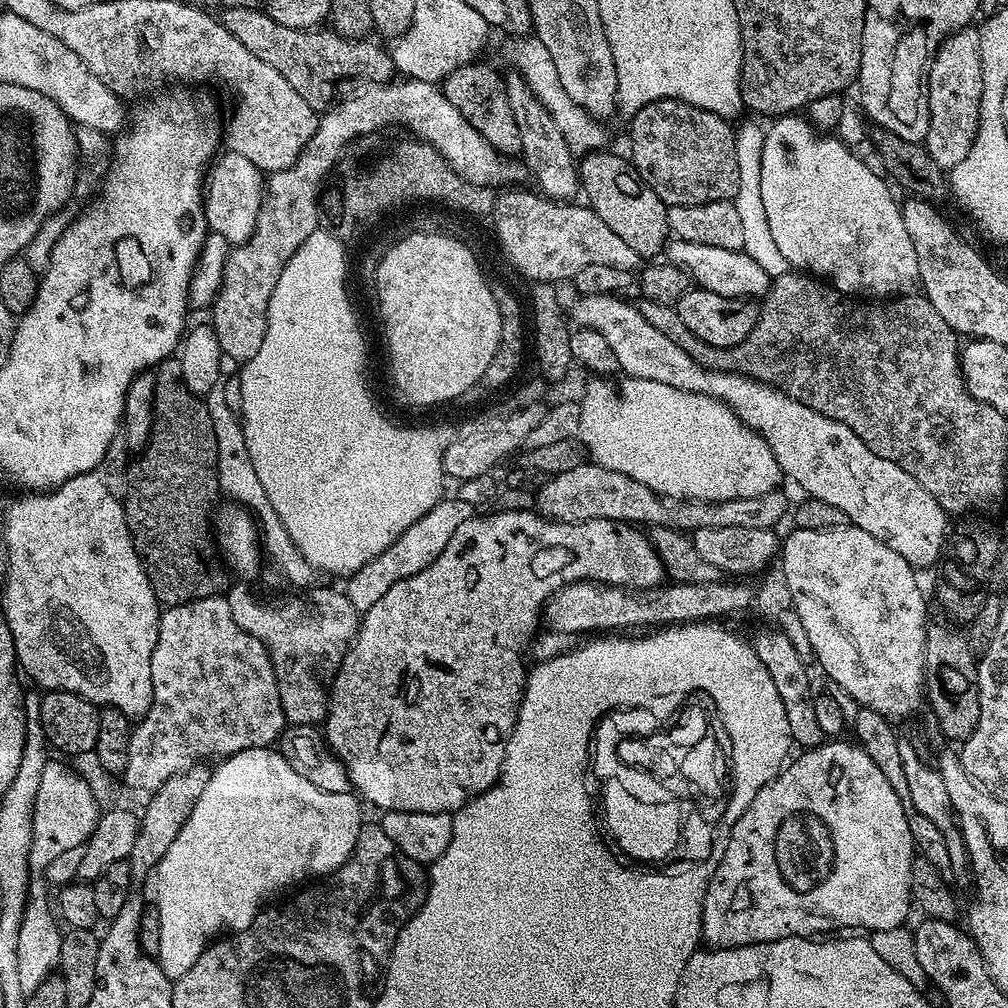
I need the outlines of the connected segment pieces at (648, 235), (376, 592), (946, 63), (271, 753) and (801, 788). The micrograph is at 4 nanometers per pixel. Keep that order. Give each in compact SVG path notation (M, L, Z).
M606 150L591 151L587 155L579 157L578 169L579 187L582 189L583 195L588 195L587 207L596 212L598 218L602 218L602 222L606 222L606 226L610 226L610 230L614 230L614 234L618 234L618 238L622 238L622 242L626 242L626 246L630 246L630 250L634 250L642 258L659 257L656 255L659 252L661 255L670 236L668 231L669 205L664 204L662 198L658 198L658 194L654 194L654 190L650 190L650 186L646 186L646 182L641 180L631 159L624 157L623 160L622 157L615 156L614 153L606 152Z
M443 497L422 518L414 522L414 525L408 526L382 554L351 574L345 583L347 586L344 586L344 593L350 598L351 604L363 614L374 606L374 603L378 602L395 582L409 580L414 574L421 573L426 566L438 558L439 554L442 554L442 550L453 538L454 531L462 526L462 522L471 520L475 514L476 506L463 497Z
M969 26L945 36L926 77L928 98L928 134L926 147L930 158L938 166L951 170L970 154L970 146L976 141L980 99L982 98L982 58L978 54L979 27Z
M275 747L242 750L233 756L223 757L217 764L220 765L217 766L216 772L214 768L208 777L206 790L202 790L202 798L198 798L194 810L190 810L182 830L178 830L178 838L174 838L174 842L170 842L166 854L156 865L154 873L154 879L156 879L154 907L158 914L158 952L154 956L160 961L162 971L173 982L182 974L186 974L186 970L190 970L190 966L194 966L194 962L198 962L198 958L208 949L208 945L217 938L223 937L225 934L235 934L246 930L246 926L250 926L258 913L271 901L268 899L271 896L278 895L287 884L292 884L295 880L305 879L304 881L307 881L309 878L323 878L328 873L341 868L346 862L346 858L350 858L350 854L360 837L362 827L362 821L360 821L361 801L348 790L342 793L320 790L318 786L314 786L313 782L308 782L306 778L296 773L282 752Z
M844 738L833 739L831 742L821 744L820 747L801 751L799 753L801 756L796 761L793 759L785 763L779 774L769 784L764 784L762 790L758 790L758 794L754 794L754 802L746 806L738 822L727 833L726 843L716 860L716 869L708 883L706 898L702 906L700 935L705 945L716 950L734 950L738 946L765 944L791 936L816 938L821 934L836 934L839 933L836 932L839 928L848 928L844 930L868 928L869 933L874 933L878 930L898 928L905 923L904 919L908 916L908 904L913 903L910 874L914 859L914 845L908 825L908 815L904 812L894 786L890 786L882 770L874 766L874 758L870 758L870 754L866 754L859 744L855 742L847 744L846 741L847 739Z

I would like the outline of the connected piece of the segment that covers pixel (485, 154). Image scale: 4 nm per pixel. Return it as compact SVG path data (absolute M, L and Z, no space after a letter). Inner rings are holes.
M404 78L397 82L386 84L372 84L365 90L361 96L356 96L353 100L348 100L336 112L336 120L332 116L321 115L319 117L316 133L312 135L312 141L309 142L300 156L292 164L292 167L273 172L267 177L264 185L264 197L258 210L258 222L254 226L254 234L244 244L237 244L228 253L228 261L224 267L224 277L220 293L216 296L216 301L212 303L210 309L210 323L212 329L218 334L220 348L225 356L234 358L239 364L244 365L247 360L254 358L258 354L258 349L262 347L262 338L266 338L266 326L268 325L268 307L270 298L274 294L274 286L290 258L310 238L310 234L317 231L318 228L318 197L322 192L322 185L326 177L333 171L337 163L338 155L332 149L332 127L335 126L338 131L345 132L348 136L358 136L357 138L367 137L368 132L375 128L384 128L387 124L401 124L404 128L409 128L411 135L417 140L424 141L433 147L434 150L442 156L462 179L468 180L472 184L485 186L520 186L524 179L529 179L530 173L525 167L523 159L515 155L500 152L471 122L457 110L455 103L451 99L444 97L443 87L437 86L430 81L418 81Z

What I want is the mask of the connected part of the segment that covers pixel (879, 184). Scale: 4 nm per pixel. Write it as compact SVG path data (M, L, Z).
M800 114L777 116L767 125L760 155L762 210L766 210L766 222L770 226L767 239L780 251L781 258L788 263L785 265L811 274L839 292L863 294L868 298L913 295L920 283L918 254L914 254L914 242L906 230L906 222L902 222L901 205L898 200L896 204L888 189L889 181L881 173L870 170L849 145L838 138L827 140L824 136L827 135L818 134Z

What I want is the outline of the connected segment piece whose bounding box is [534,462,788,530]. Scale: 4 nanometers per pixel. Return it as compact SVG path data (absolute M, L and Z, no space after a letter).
M581 462L574 470L566 470L557 476L547 477L545 484L536 492L535 511L549 520L560 520L563 524L576 524L580 520L606 518L607 520L623 520L633 526L668 525L674 529L695 530L698 528L721 528L722 526L750 526L751 528L777 527L776 523L784 516L788 508L788 500L780 490L767 492L758 498L734 498L733 500L673 500L660 496L650 490L642 482L630 478L627 474L618 474L618 470L606 470L595 462Z

